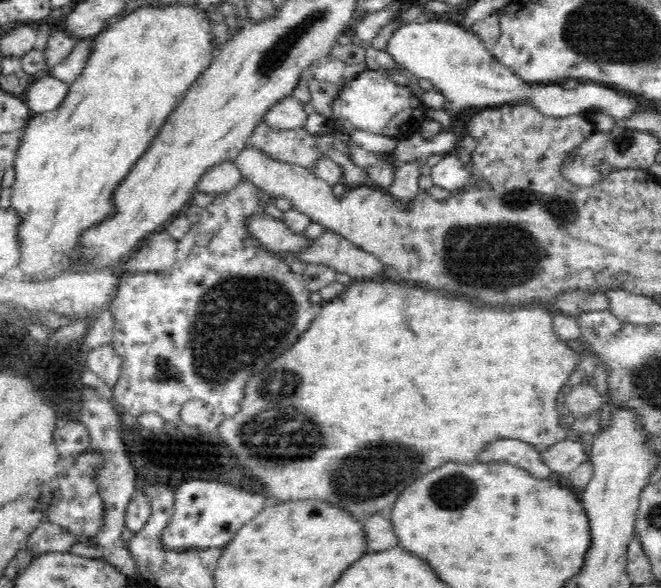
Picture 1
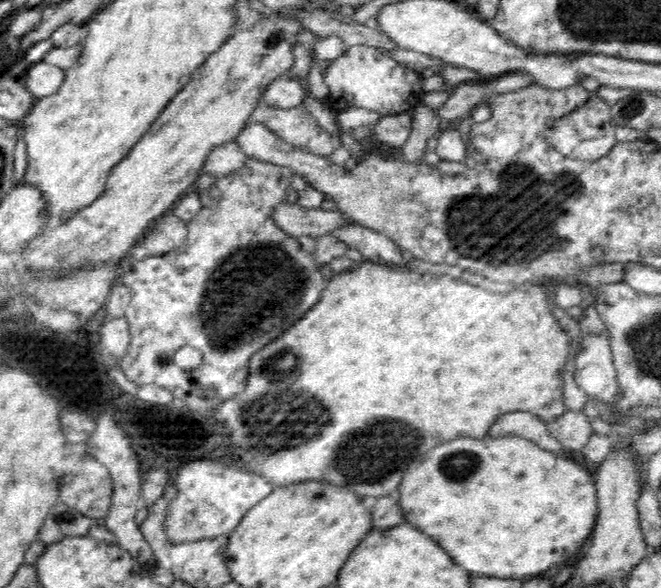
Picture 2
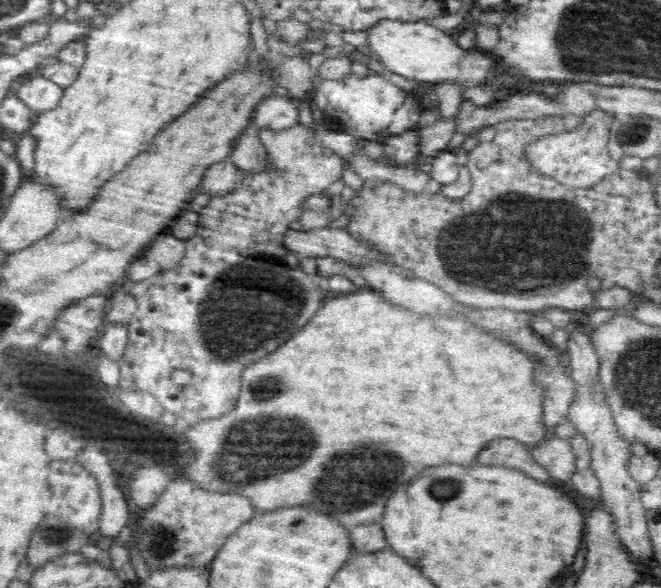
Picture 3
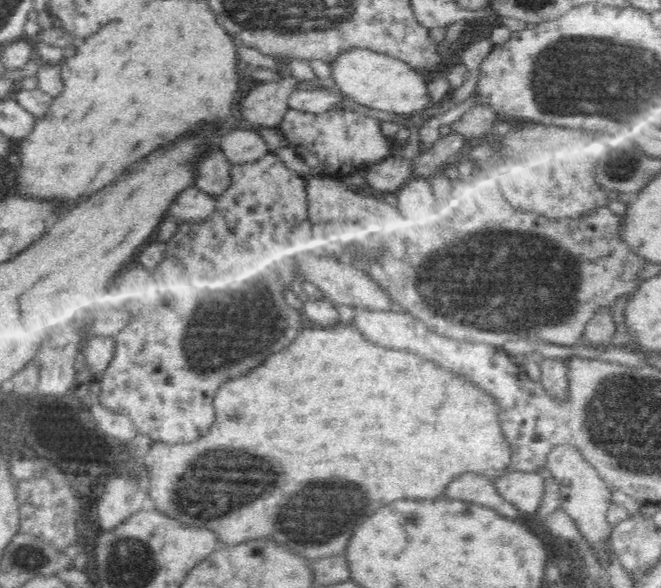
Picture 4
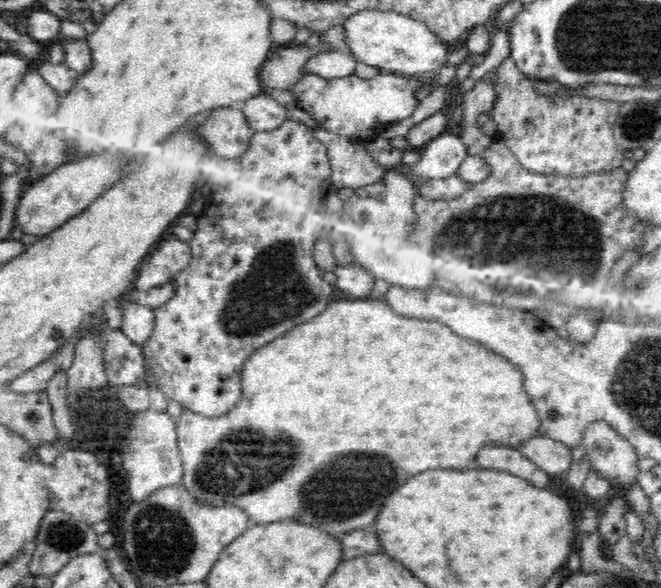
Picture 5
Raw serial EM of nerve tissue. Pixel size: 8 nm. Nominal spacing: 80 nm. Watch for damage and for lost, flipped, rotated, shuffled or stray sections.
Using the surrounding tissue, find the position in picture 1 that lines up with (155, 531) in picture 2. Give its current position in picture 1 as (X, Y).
(142, 549)

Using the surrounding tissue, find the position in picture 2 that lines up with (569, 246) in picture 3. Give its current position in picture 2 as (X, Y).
(574, 217)

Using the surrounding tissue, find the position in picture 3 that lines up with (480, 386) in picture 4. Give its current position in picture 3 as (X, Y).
(505, 352)

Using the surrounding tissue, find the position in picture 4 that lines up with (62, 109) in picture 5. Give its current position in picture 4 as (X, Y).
(40, 134)

